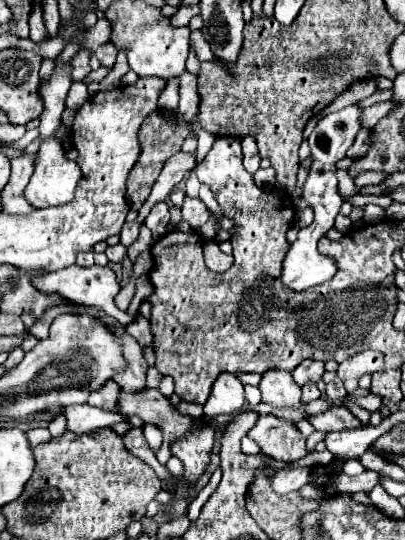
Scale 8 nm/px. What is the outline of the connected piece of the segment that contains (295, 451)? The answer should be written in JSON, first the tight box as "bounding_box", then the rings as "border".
{"bounding_box":[248,416,308,462],"border":[[[260,416],[248,432],[248,438],[260,446],[262,454],[274,460],[292,462],[308,456],[306,438],[298,432],[298,428],[292,422],[274,416]]]}

